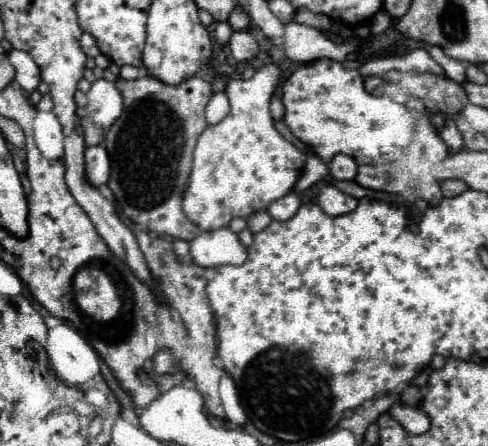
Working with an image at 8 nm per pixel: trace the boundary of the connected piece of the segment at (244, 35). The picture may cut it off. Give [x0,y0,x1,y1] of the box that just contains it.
[228,31,258,61]

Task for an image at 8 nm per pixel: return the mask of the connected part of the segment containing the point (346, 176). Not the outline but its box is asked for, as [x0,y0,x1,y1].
[330,153,358,181]

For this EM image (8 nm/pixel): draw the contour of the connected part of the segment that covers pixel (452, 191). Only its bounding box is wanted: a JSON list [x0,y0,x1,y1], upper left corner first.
[440,179,468,197]

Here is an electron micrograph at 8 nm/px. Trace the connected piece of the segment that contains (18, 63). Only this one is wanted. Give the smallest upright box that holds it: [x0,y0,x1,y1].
[8,49,40,93]

